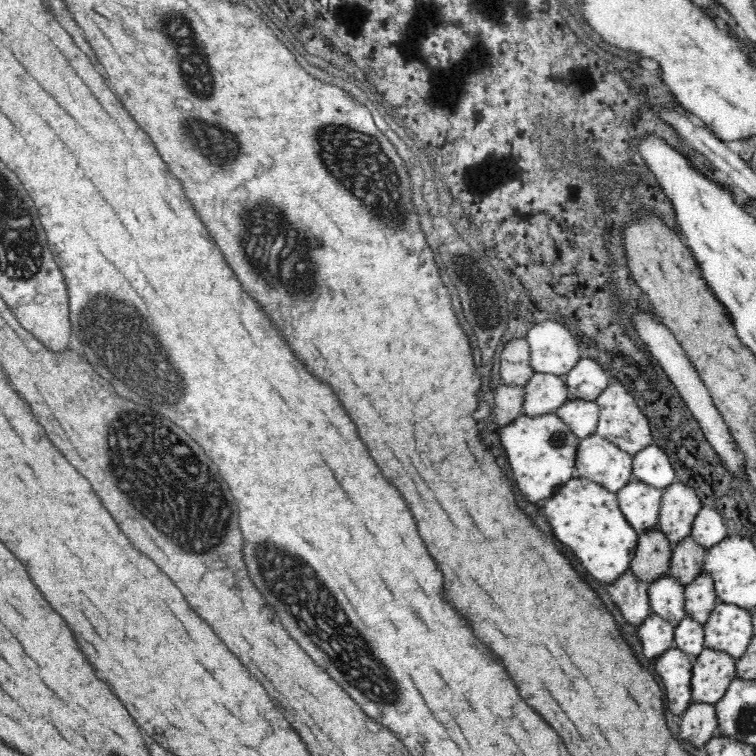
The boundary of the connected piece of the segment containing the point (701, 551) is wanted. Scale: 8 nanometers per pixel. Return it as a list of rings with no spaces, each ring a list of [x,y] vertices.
[[[691,536],[684,538],[673,547],[670,575],[674,580],[688,586],[701,576],[704,567],[704,556],[707,549],[698,544]]]

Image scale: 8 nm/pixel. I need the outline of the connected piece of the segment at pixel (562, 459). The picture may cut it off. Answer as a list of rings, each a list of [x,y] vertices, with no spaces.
[[[557,414],[518,416],[502,430],[502,442],[510,460],[512,476],[520,492],[530,500],[550,500],[554,494],[576,476],[576,452],[580,439],[564,424]]]

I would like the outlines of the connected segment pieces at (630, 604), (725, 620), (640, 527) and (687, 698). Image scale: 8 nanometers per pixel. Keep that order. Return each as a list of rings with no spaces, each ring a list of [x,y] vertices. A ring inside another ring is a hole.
[[[631,570],[608,586],[610,598],[633,627],[640,626],[652,613],[648,588]]]
[[[718,602],[708,618],[708,622],[703,624],[705,631],[705,648],[726,652],[732,658],[738,659],[744,656],[750,642],[754,638],[752,611],[743,609],[732,604]]]
[[[634,479],[615,494],[622,513],[639,537],[658,527],[662,490]]]
[[[675,646],[652,660],[658,676],[664,682],[666,702],[670,710],[680,716],[694,703],[690,686],[693,662],[694,658]]]

